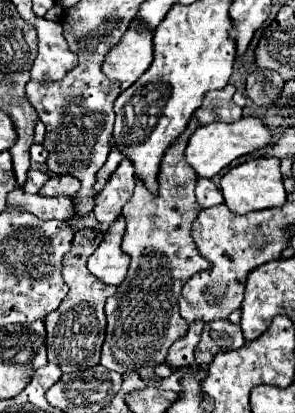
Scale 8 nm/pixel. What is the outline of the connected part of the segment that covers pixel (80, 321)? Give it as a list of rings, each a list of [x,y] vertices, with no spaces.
[[[78,229],[74,235],[72,249],[64,255],[62,261],[62,279],[70,287],[66,299],[60,303],[56,311],[52,311],[44,323],[46,323],[46,345],[48,345],[48,361],[58,365],[62,373],[76,373],[90,369],[100,363],[100,351],[104,343],[104,329],[106,329],[106,315],[104,305],[110,295],[114,295],[116,287],[106,285],[98,281],[88,269],[86,261],[100,245],[104,233],[98,229]]]

